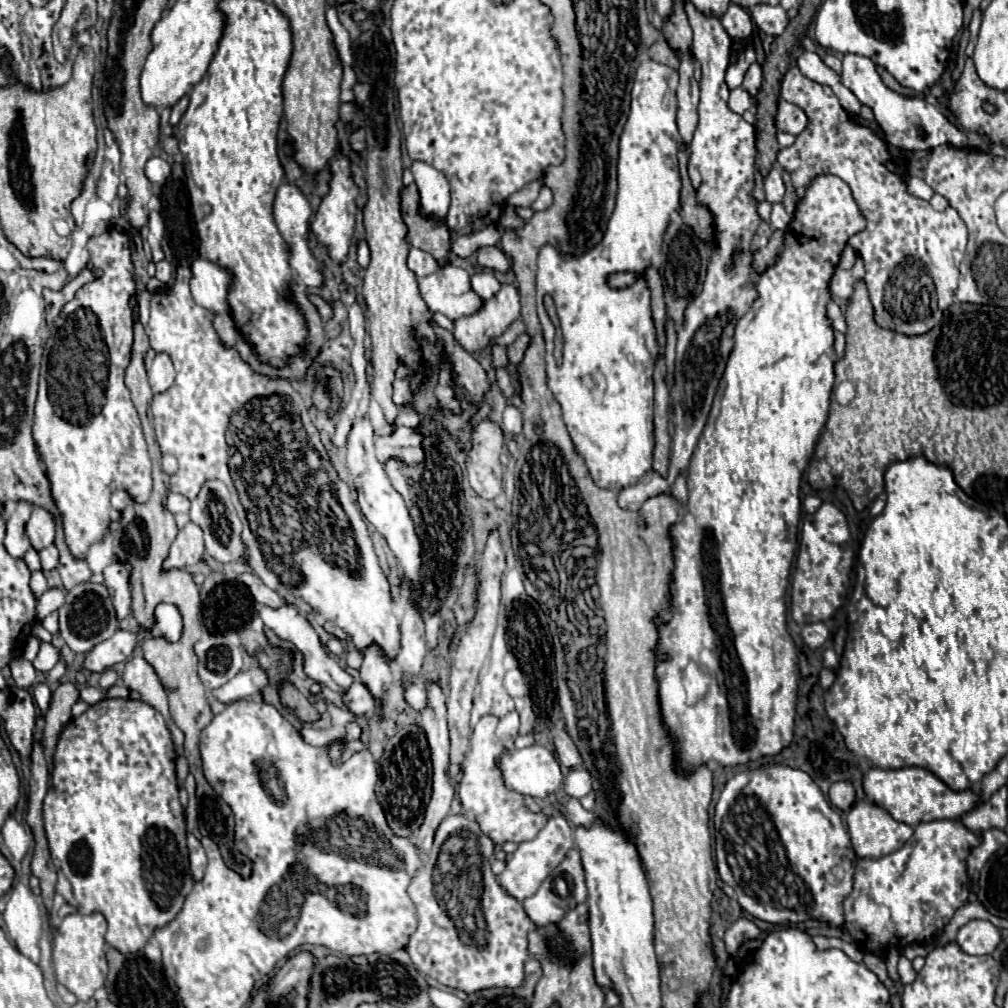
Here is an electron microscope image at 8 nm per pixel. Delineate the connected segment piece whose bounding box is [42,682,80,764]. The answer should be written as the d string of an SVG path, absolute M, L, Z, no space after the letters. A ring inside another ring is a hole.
M64 682L56 688L56 692L52 694L52 702L50 702L50 710L46 714L46 728L44 728L44 736L42 736L42 744L46 748L46 758L48 764L52 764L52 754L54 754L54 746L56 740L62 732L62 728L70 722L72 714L72 706L74 702L80 698L78 688L70 682Z

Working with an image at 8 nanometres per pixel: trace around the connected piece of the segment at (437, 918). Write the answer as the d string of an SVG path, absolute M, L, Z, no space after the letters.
M430 852L422 855L424 868L416 872L416 876L410 882L408 894L412 902L418 908L418 930L410 936L410 944L406 946L406 952L410 954L414 966L434 980L438 980L444 986L458 988L464 992L478 992L484 988L518 988L524 982L524 962L530 956L528 952L528 932L530 932L530 918L524 912L522 904L516 898L510 898L506 890L498 884L492 870L484 866L482 872L482 896L480 896L480 908L486 922L486 944L484 946L470 946L464 944L458 938L458 930L454 922L450 920L448 912L440 906L440 902L434 896L434 882L432 882L432 870L436 860L428 860Z

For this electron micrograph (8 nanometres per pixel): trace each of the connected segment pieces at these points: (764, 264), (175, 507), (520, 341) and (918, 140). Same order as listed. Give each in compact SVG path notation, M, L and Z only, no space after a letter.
M774 230L766 248L762 248L754 254L754 266L758 268L758 272L764 272L766 268L770 268L776 262L782 244L784 244L784 230Z
M170 494L170 496L168 496L168 510L170 510L172 514L180 514L180 512L188 514L188 510L190 510L190 500L188 500L186 496L182 496L182 494Z
M522 334L516 338L516 342L512 346L508 346L508 358L512 364L520 364L520 360L524 358L524 352L526 352L526 346L530 344L530 336L528 334Z
M846 54L842 60L842 84L850 88L856 98L874 110L876 122L886 134L886 140L900 150L930 150L932 146L966 146L966 134L952 120L948 120L938 108L928 104L922 98L906 98L890 88L886 88L876 72L876 66L870 58L858 54Z

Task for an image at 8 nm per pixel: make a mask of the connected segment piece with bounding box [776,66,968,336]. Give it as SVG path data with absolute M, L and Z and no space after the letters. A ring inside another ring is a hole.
M792 66L782 80L782 98L806 112L808 126L796 136L792 146L778 152L776 162L792 176L798 198L804 198L806 188L820 174L838 176L850 186L852 196L866 218L866 228L860 234L850 236L848 244L864 262L864 282L874 306L874 320L878 326L906 336L926 334L924 330L940 324L944 310L954 300L958 266L964 258L968 240L966 224L954 208L936 212L926 200L908 194L906 178L886 168L892 160L888 144L868 126L852 124L852 118L840 106L840 100L830 86L806 78Z

